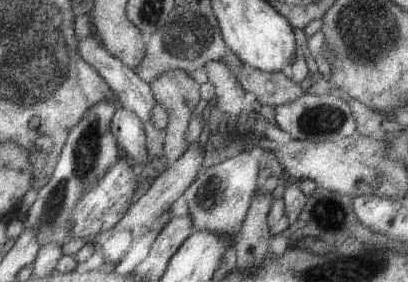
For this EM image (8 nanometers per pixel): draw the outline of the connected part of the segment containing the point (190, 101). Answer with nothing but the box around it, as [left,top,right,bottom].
[150,68,201,163]

